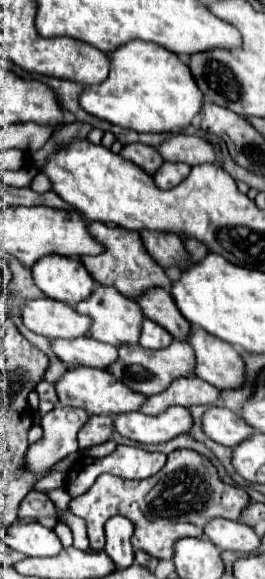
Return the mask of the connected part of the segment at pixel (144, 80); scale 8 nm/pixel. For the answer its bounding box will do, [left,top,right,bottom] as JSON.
[79,40,203,132]

